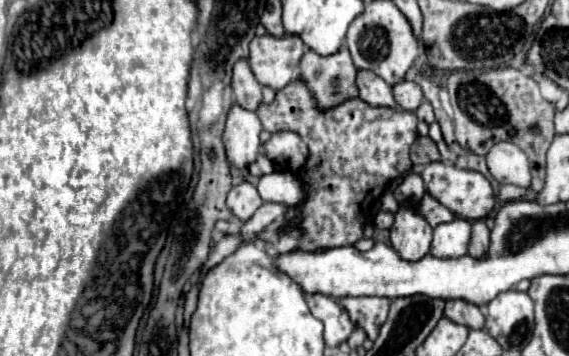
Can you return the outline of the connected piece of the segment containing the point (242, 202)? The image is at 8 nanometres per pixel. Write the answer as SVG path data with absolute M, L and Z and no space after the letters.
M241 182L239 186L233 186L227 196L227 208L233 212L239 220L249 220L255 210L263 204L257 188L251 182Z

